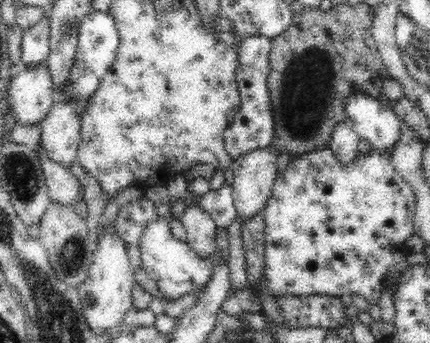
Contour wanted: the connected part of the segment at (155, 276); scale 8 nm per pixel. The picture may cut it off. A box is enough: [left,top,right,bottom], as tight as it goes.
[140,218,218,301]

